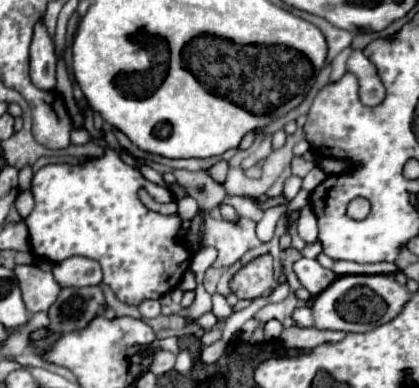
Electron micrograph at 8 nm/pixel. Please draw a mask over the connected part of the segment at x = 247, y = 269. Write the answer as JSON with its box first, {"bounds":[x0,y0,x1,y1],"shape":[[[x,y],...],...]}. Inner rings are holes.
{"bounds":[230,254,276,298],"shape":[[[262,254],[260,258],[254,258],[252,262],[244,264],[240,272],[232,276],[230,290],[238,298],[260,298],[262,294],[270,292],[276,286],[276,280],[272,276],[272,256]]]}

